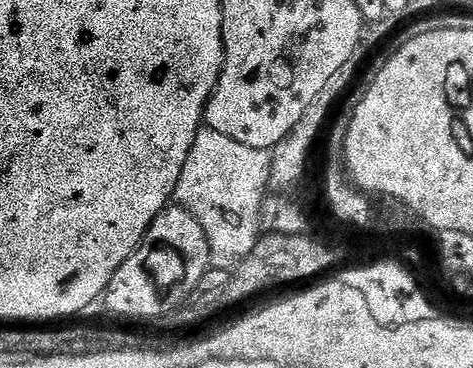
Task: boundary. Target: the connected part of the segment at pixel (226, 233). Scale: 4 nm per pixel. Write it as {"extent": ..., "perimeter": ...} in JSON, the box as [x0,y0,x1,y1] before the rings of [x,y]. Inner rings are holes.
{"extent":[174,129,271,273],"perimeter":[[[210,129],[197,133],[189,161],[181,169],[181,181],[177,181],[174,202],[193,213],[201,229],[205,229],[214,270],[227,273],[238,267],[261,238],[270,169],[271,151],[249,149],[249,145],[241,145],[241,141]]]}

